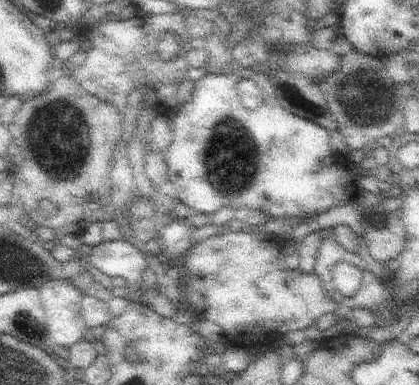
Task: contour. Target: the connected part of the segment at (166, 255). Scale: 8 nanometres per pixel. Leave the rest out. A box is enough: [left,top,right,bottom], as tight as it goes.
[157,219,194,267]

